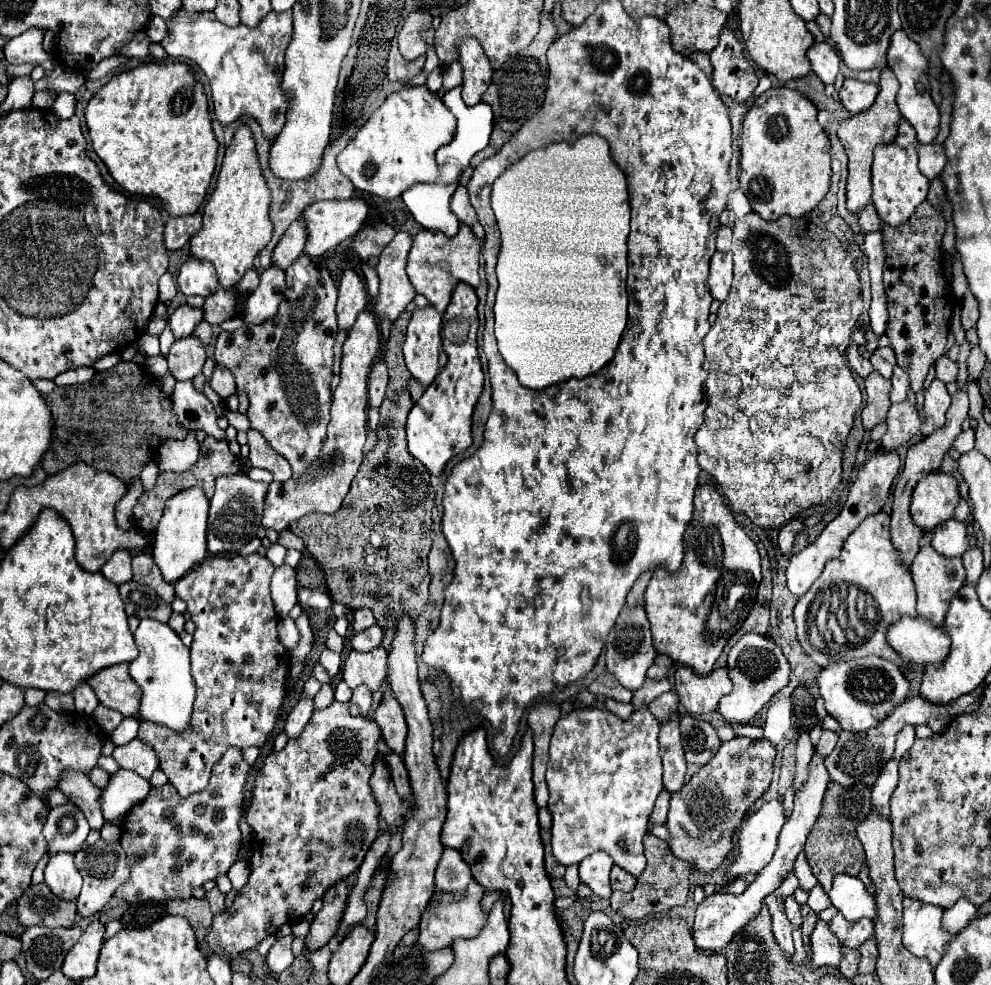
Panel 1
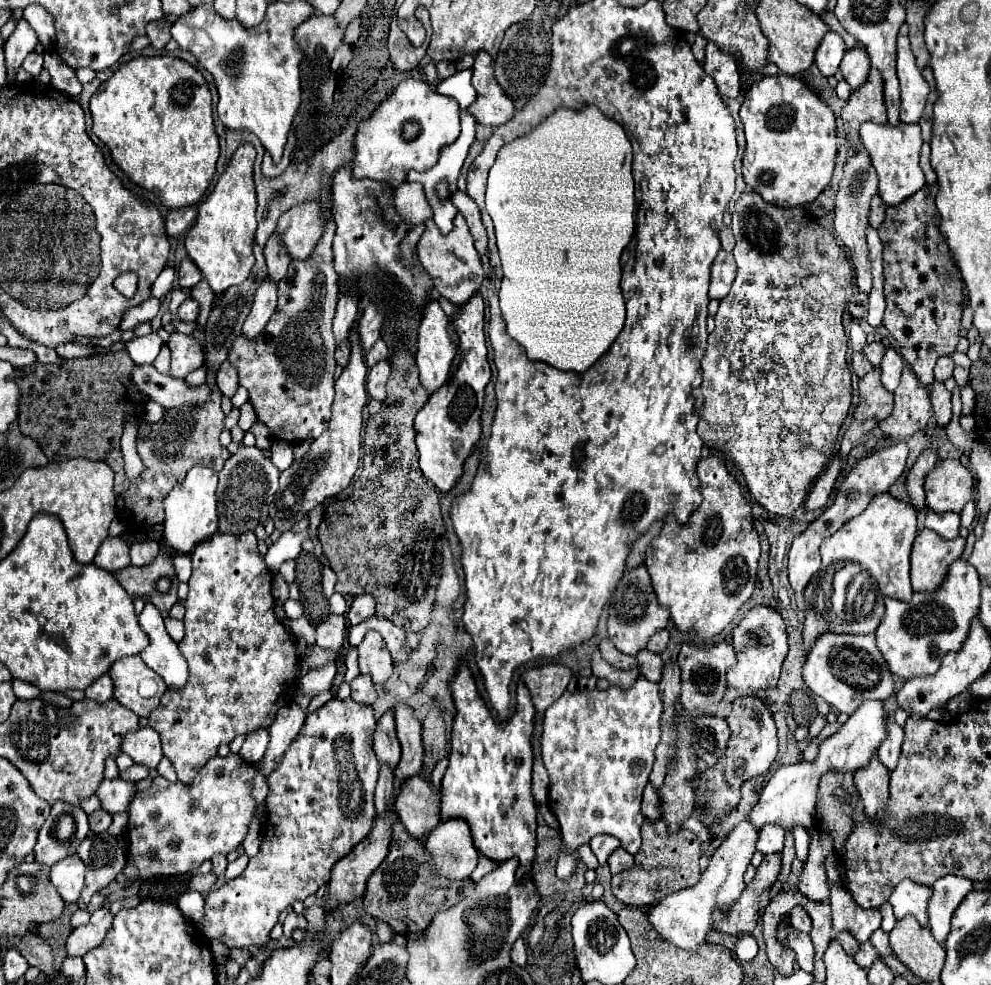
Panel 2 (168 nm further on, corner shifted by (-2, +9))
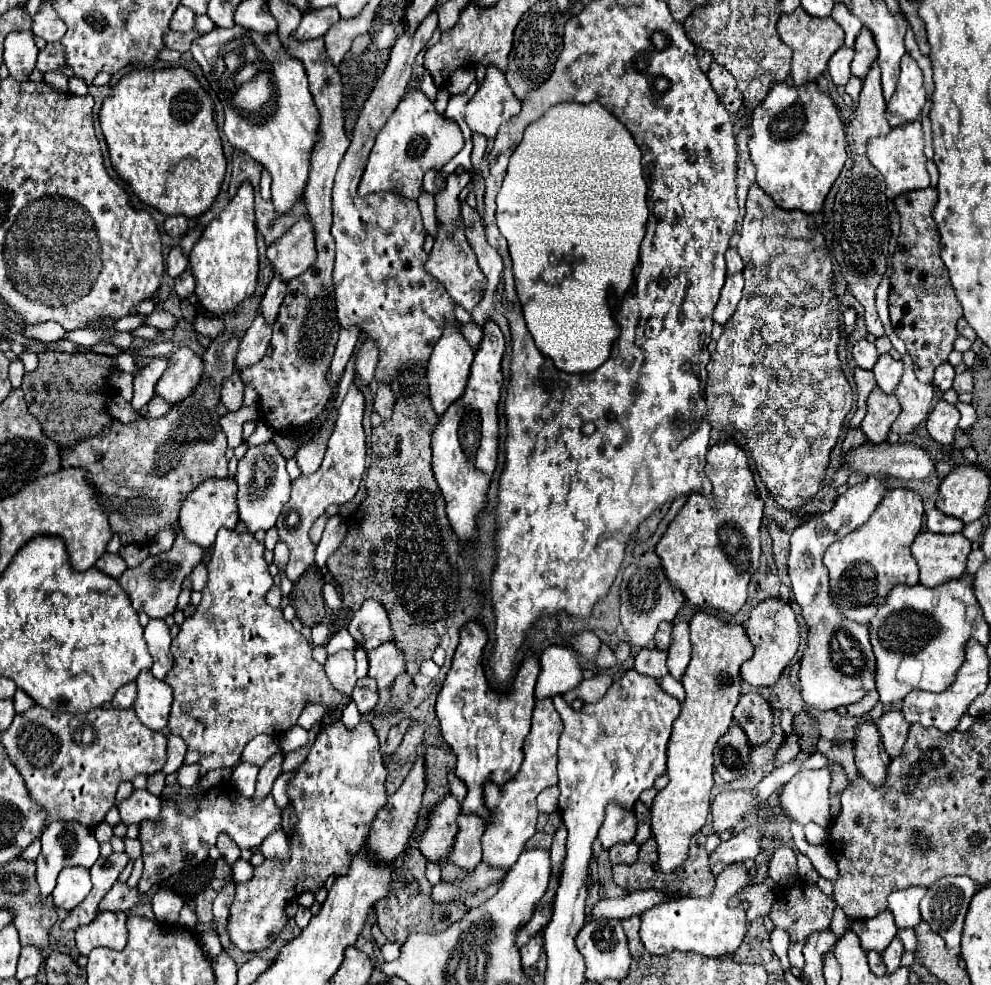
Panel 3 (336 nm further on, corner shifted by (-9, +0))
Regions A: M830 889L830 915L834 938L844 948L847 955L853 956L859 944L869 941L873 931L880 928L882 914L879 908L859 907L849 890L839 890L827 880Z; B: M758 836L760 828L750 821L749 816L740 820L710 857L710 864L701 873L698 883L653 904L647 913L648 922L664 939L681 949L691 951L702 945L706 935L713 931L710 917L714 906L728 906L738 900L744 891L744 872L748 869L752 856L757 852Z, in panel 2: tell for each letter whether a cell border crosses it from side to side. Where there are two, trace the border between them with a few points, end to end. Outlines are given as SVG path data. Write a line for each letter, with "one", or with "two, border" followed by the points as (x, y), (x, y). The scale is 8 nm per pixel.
A: two, border (834, 935), (839, 931), (845, 930), (853, 936), (858, 944)
B: one

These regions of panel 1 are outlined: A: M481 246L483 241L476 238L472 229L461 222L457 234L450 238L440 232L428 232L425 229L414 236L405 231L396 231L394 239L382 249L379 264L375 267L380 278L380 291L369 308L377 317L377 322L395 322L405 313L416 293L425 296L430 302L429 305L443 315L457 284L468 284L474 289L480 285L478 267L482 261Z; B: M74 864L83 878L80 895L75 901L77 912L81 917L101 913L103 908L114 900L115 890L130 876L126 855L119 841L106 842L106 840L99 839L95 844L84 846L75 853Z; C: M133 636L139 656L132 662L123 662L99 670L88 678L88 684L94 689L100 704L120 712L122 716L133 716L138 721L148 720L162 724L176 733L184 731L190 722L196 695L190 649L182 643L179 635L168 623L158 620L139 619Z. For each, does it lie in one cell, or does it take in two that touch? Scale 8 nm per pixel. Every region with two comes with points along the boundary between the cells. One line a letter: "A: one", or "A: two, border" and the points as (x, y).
A: two, border (413, 236), (407, 255), (405, 272), (416, 292)
B: one
C: two, border (129, 663), (129, 674), (140, 687), (140, 705), (136, 716)

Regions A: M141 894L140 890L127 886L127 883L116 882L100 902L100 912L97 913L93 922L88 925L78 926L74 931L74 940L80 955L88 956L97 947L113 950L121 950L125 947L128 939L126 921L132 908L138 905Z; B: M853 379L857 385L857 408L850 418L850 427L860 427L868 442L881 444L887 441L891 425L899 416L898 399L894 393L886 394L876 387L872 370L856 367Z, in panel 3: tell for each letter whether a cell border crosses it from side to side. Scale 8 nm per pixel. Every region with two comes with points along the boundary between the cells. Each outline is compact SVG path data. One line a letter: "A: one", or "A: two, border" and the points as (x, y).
A: two, border (100, 912), (108, 909), (110, 911), (122, 910), (128, 913)
B: two, border (875, 387), (866, 397), (865, 412), (860, 421), (860, 426)

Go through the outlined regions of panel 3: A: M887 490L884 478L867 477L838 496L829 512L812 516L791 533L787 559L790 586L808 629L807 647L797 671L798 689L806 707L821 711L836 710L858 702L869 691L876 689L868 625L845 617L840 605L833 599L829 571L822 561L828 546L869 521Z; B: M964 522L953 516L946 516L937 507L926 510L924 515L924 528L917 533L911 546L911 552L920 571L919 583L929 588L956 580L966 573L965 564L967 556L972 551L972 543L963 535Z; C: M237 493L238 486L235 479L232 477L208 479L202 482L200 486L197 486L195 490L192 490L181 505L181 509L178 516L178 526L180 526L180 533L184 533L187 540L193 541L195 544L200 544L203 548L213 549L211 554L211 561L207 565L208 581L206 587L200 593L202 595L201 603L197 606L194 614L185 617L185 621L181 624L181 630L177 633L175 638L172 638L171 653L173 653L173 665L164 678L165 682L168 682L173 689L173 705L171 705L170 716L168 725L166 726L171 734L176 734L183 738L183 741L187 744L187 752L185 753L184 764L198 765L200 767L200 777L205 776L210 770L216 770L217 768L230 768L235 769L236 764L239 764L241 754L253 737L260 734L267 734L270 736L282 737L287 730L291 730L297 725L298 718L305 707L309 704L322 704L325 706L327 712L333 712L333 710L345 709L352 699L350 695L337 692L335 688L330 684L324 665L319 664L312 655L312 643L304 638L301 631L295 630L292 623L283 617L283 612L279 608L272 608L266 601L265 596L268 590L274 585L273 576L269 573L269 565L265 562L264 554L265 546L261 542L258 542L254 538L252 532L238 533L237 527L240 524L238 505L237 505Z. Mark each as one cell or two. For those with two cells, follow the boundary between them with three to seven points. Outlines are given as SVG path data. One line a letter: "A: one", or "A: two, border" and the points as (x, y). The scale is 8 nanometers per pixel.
A: one
B: two, border (924, 528), (939, 533), (961, 532)
C: two, border (236, 529), (222, 527), (217, 532), (212, 547)

